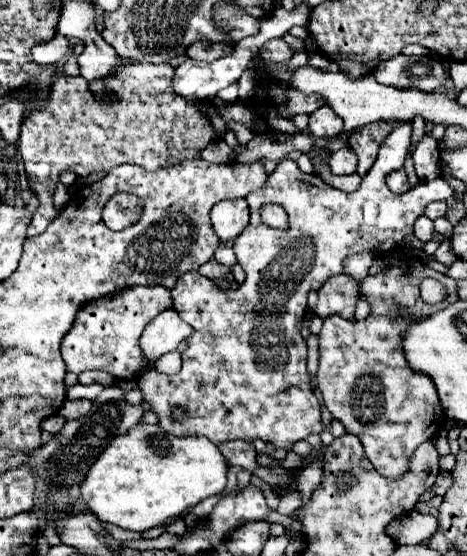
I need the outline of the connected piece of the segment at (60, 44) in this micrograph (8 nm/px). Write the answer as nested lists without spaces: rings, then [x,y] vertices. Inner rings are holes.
[[[55,34],[55,38],[49,44],[39,44],[33,52],[33,58],[39,64],[49,64],[49,62],[59,62],[63,56],[69,52],[69,40],[61,34]]]

